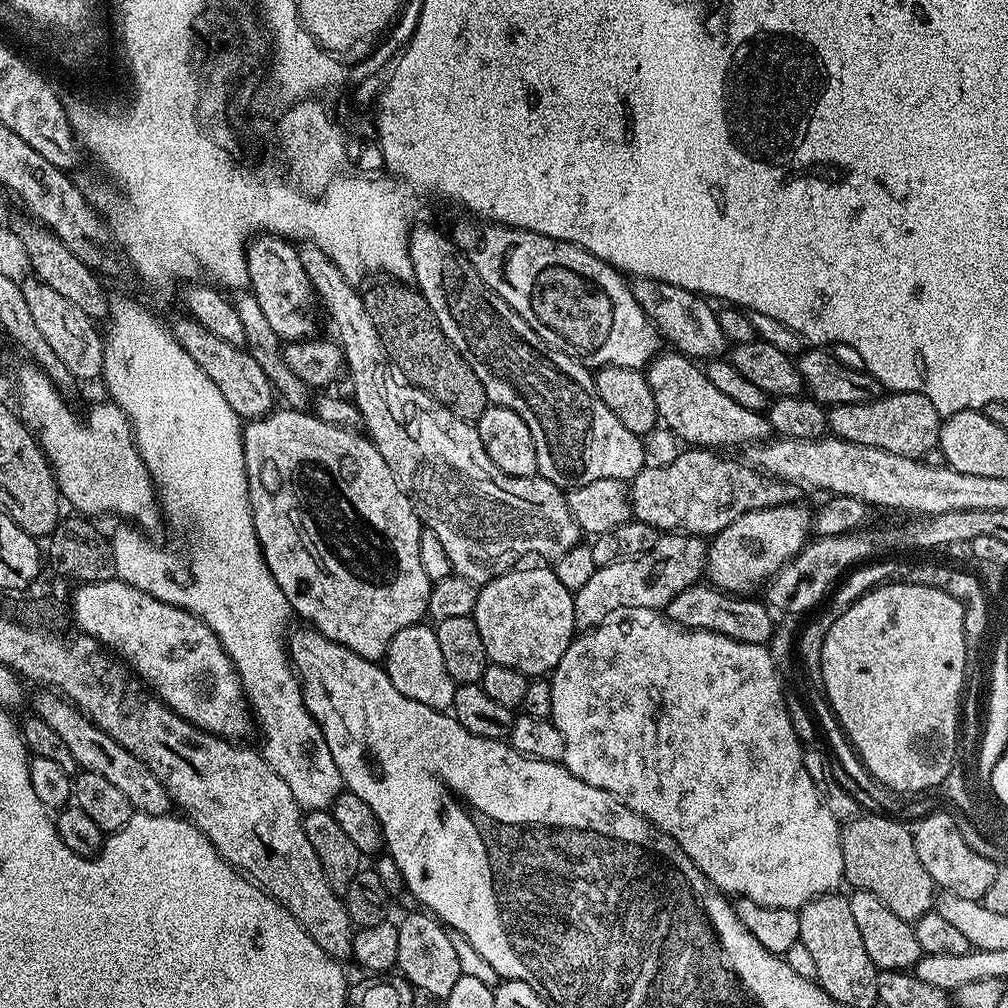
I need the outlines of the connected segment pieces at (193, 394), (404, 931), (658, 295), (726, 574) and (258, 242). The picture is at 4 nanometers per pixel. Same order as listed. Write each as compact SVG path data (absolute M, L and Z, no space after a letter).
M172 368L172 376L156 376L156 392L148 392L148 400L140 400L140 392L132 392L132 384L116 384L116 392L110 397L110 400L111 403L117 404L128 415L128 421L132 423L132 435L136 437L136 448L144 460L144 465L148 468L148 475L152 477L152 483L158 493L158 503L167 523L169 520L170 523L177 524L180 528L188 528L189 534L192 535L192 545L188 548L188 556L183 556L182 553L175 552L172 548L159 548L158 545L151 544L144 537L147 535L135 527L120 526L124 528L118 529L116 533L110 536L114 566L116 567L115 575L130 586L153 596L158 602L164 602L174 608L181 608L190 614L194 614L206 626L210 626L210 630L222 642L222 646L228 652L232 663L236 665L236 673L239 674L247 699L254 709L255 723L258 728L260 724L260 732L264 735L264 748L262 747L264 761L274 770L274 774L278 774L278 778L282 778L282 782L286 782L286 786L290 786L290 794L294 794L294 798L300 803L301 809L309 812L331 809L334 798L338 798L338 794L345 791L344 779L338 770L338 766L334 766L334 758L330 755L330 746L326 746L326 738L322 734L320 725L306 710L304 696L298 691L298 680L286 653L286 633L289 631L288 619L293 619L294 613L286 594L282 594L278 582L274 582L274 574L270 574L270 570L266 566L264 552L260 548L254 530L252 508L248 505L248 470L244 461L244 433L239 414L230 410L230 402L226 402L226 398L222 398L222 390L218 390L218 386L214 386L214 382L210 382L210 378L206 378L206 388L190 388L188 376L180 376L180 368Z
M416 911L420 912L410 913L404 921L399 921L398 924L398 958L396 959L398 972L412 985L413 989L420 991L421 988L428 996L443 998L450 994L450 990L454 990L454 982L458 982L462 974L458 966L458 953L454 950L454 942L450 942L448 937L449 929L427 911Z
M636 278L631 281L630 287L638 306L642 306L652 325L667 343L668 340L672 343L669 345L681 356L695 357L697 361L707 362L723 357L729 351L730 341L726 334L722 334L722 326L718 326L717 309L711 308L708 305L711 303L705 297L661 280Z
M800 502L779 504L742 514L730 526L711 537L706 573L715 587L725 594L752 594L756 587L767 585L777 570L785 568L809 543L814 516Z
M271 234L257 235L249 243L247 250L250 291L252 295L258 298L258 306L262 306L262 314L266 314L266 322L270 322L274 334L278 334L281 341L284 342L313 339L317 335L316 308L318 312L318 304L314 299L310 278L306 274L306 270L302 270L299 251L289 241Z

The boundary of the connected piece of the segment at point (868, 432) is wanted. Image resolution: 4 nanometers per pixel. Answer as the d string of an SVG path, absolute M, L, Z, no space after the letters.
M894 392L891 394L881 395L875 400L865 400L862 404L837 404L828 412L828 432L837 440L849 440L851 444L865 444L871 448L877 448L878 450L886 450L890 454L898 454L899 456L905 456L911 460L917 458L923 458L931 447L939 445L940 443L940 427L942 425L942 417L938 410L934 408L934 402L930 402L930 398L926 398L923 392Z

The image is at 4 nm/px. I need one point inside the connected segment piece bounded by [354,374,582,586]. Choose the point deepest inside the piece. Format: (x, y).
(488, 522)

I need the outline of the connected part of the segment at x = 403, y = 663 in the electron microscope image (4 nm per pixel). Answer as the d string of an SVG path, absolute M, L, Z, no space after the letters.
M431 623L411 624L406 626L406 630L400 630L390 642L382 667L390 682L394 682L394 690L398 690L398 694L414 698L414 702L422 702L422 706L451 709L458 685L446 670L446 661L442 659L436 630Z

